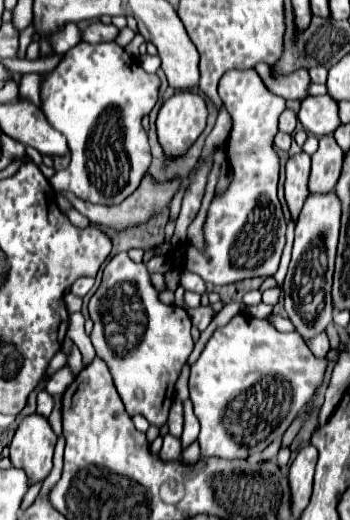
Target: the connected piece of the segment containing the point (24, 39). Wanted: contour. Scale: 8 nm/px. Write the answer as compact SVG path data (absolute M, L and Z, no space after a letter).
M27 27L25 31L21 31L21 35L19 35L19 50L16 55L17 58L25 58L25 52L29 43L31 43L31 37L33 37L33 33L35 33L35 29L33 29L33 27Z

